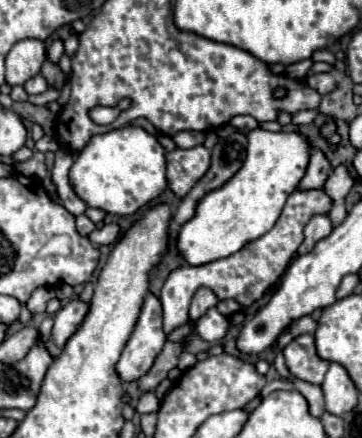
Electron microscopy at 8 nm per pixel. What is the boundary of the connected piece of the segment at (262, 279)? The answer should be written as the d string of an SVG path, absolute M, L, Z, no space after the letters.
M311 189L311 191L293 191L271 231L267 231L263 237L257 241L251 241L245 245L241 251L237 251L231 257L217 259L209 265L199 265L199 267L179 267L175 269L169 279L165 281L161 289L161 305L163 305L163 331L165 335L171 335L177 327L189 323L189 305L199 287L209 287L217 295L219 300L233 299L241 307L249 307L255 301L263 297L263 293L277 283L277 279L283 275L285 267L291 263L293 255L297 253L299 245L303 243L303 227L307 221L317 215L317 213L329 213L331 209L331 199L329 195L321 189Z

